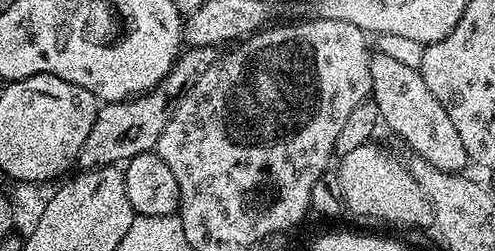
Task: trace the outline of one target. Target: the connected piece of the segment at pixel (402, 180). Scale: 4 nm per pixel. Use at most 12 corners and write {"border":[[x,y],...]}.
{"border":[[369,143],[339,158],[349,214],[433,224],[407,164]]}

